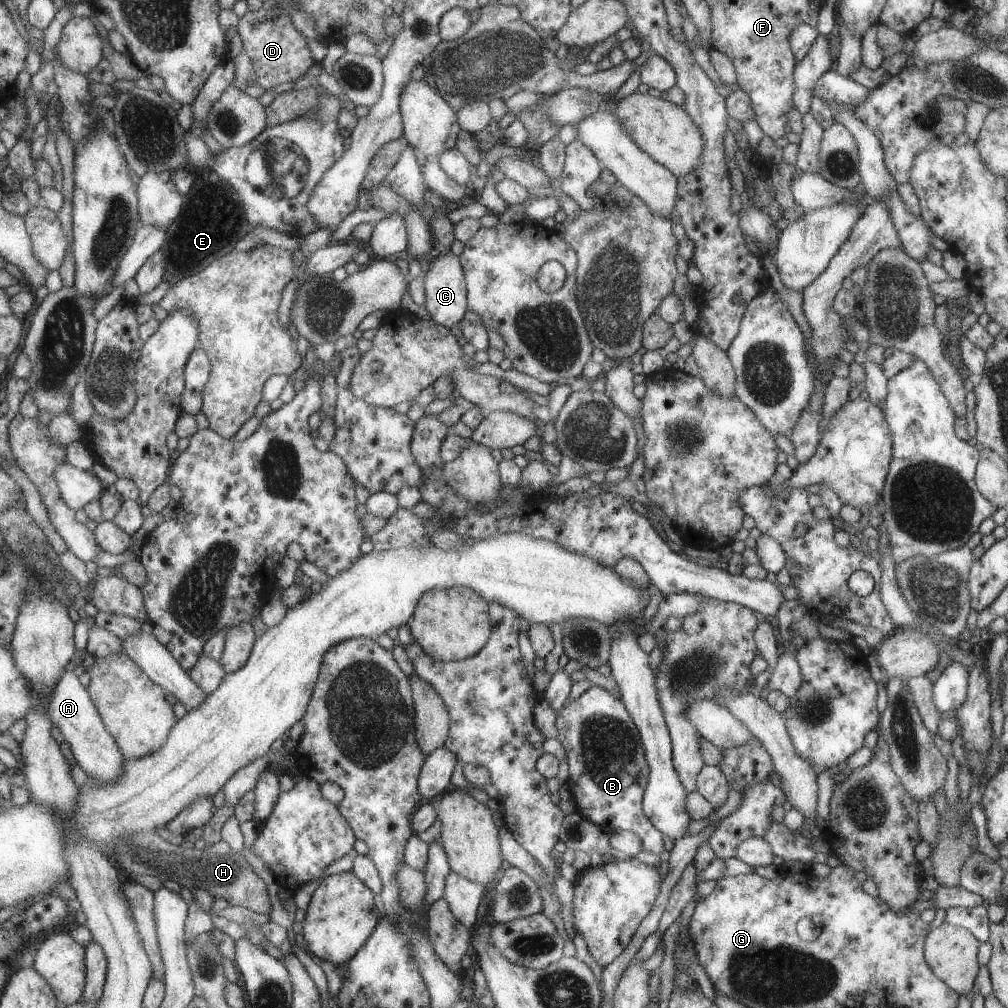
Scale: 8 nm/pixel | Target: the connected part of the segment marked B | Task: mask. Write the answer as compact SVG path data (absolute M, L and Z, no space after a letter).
M593 685L579 698L564 704L556 713L557 740L565 751L568 766L566 785L578 806L577 812L600 826L605 833L616 830L633 832L639 837L643 851L659 854L663 850L662 836L648 820L642 809L642 797L648 781L648 764L635 723L631 720L625 705L603 688Z

